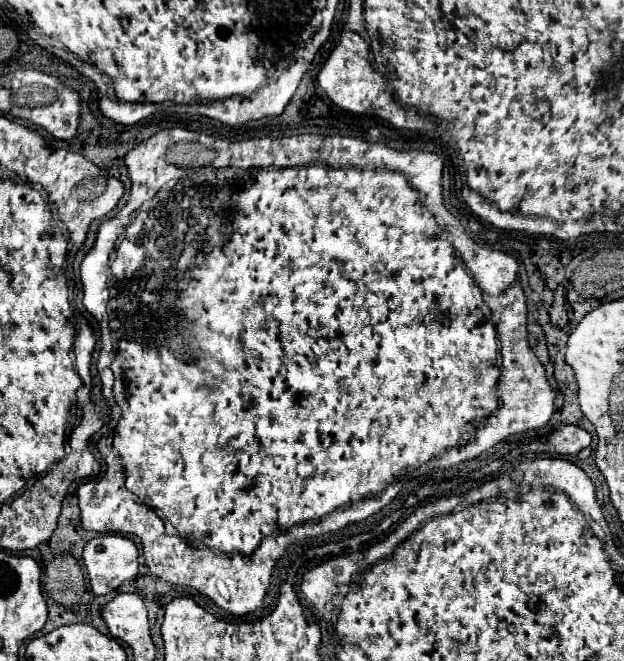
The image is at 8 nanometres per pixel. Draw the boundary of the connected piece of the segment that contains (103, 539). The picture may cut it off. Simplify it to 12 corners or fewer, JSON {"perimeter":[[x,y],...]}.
{"perimeter":[[101,535],[83,549],[93,593],[139,571],[129,537]]}

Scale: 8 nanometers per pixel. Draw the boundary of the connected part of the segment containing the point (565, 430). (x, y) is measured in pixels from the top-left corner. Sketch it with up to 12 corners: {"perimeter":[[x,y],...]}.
{"perimeter":[[565,425],[549,435],[555,455],[577,455],[591,433]]}

